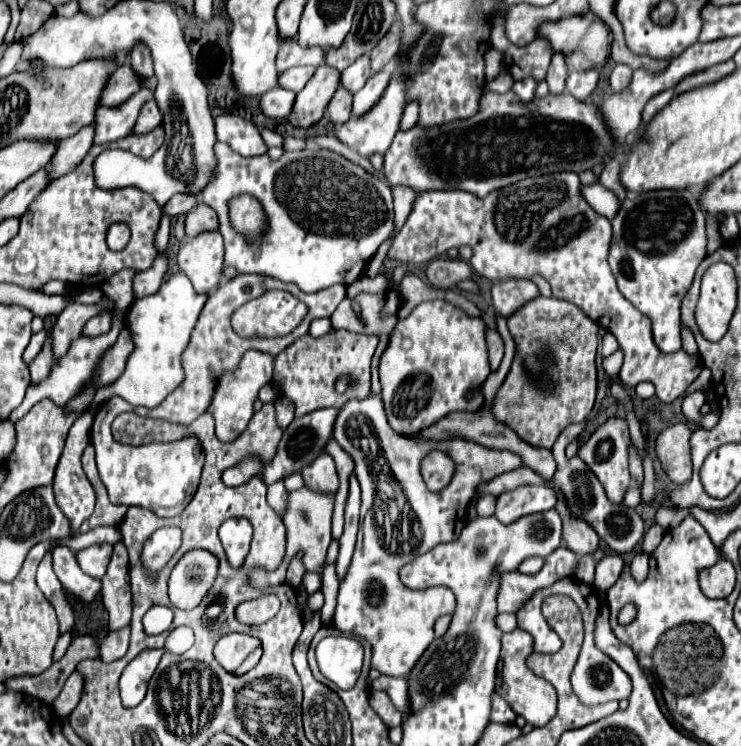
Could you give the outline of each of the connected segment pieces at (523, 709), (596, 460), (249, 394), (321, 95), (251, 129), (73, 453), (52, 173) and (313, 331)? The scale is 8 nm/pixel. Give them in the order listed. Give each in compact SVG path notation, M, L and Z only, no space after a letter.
M515 629L515 631L503 635L501 659L497 663L497 693L509 703L509 707L517 715L523 715L527 719L527 723L531 723L535 727L543 727L557 713L557 693L551 683L543 681L527 667L527 657L531 653L533 653L533 637L527 631Z
M613 417L607 423L603 423L591 435L591 439L587 443L583 443L583 447L579 449L579 457L597 475L597 479L605 487L607 497L613 503L623 503L623 495L625 495L627 487L631 485L631 475L629 475L629 443L631 443L631 439L629 439L627 421Z
M249 349L233 371L221 373L219 381L215 383L213 401L207 409L215 419L215 433L221 441L235 441L245 431L249 419L253 417L253 401L257 399L259 389L273 379L273 361L275 359L271 355Z
M319 65L311 81L297 93L293 111L289 115L289 123L301 129L309 129L315 123L319 123L337 87L339 87L339 71L327 65Z
M219 115L215 119L215 131L217 141L227 143L243 157L257 157L267 153L267 145L263 143L259 129L239 115Z
M86 411L73 423L73 427L69 429L59 465L55 469L55 479L53 479L55 501L57 501L59 509L69 519L73 531L78 531L81 524L92 515L96 503L95 491L83 471L81 462L83 452L90 443L90 429L93 420L94 413Z
M93 125L83 127L79 133L75 133L73 137L69 137L67 141L57 145L55 155L51 157L51 163L47 165L47 177L59 179L61 175L73 171L83 157L87 155L87 151L93 145Z
M315 319L315 321L311 321L309 335L311 335L311 337L323 337L323 335L327 335L331 329L333 329L333 327L331 327L331 321L329 321L329 319Z

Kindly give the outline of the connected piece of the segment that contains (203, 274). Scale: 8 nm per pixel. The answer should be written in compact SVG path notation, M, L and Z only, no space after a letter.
M207 231L181 245L177 253L179 269L189 277L197 293L211 293L219 287L223 275L223 237L219 231Z

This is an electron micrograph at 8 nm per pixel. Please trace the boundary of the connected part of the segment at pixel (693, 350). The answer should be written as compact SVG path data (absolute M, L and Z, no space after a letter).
M681 329L681 337L683 337L683 351L689 355L697 355L697 343L693 339L693 333L687 329Z

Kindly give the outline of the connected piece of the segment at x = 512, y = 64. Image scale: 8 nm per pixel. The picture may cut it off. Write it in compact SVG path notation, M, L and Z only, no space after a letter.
M505 39L505 69L513 79L523 79L525 75L535 77L537 81L545 79L547 67L551 63L553 51L547 39L535 39L527 47L517 47Z

